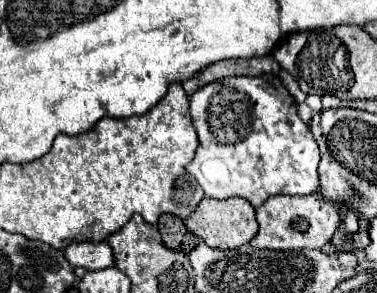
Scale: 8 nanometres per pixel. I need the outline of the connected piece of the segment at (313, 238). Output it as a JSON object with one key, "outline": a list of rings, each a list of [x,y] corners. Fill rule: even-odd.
{"outline":[[[319,192],[309,196],[273,196],[267,198],[265,204],[257,208],[259,232],[251,240],[255,248],[271,248],[271,250],[301,250],[301,248],[323,248],[337,226],[343,222],[341,210],[335,204],[323,200]]]}

